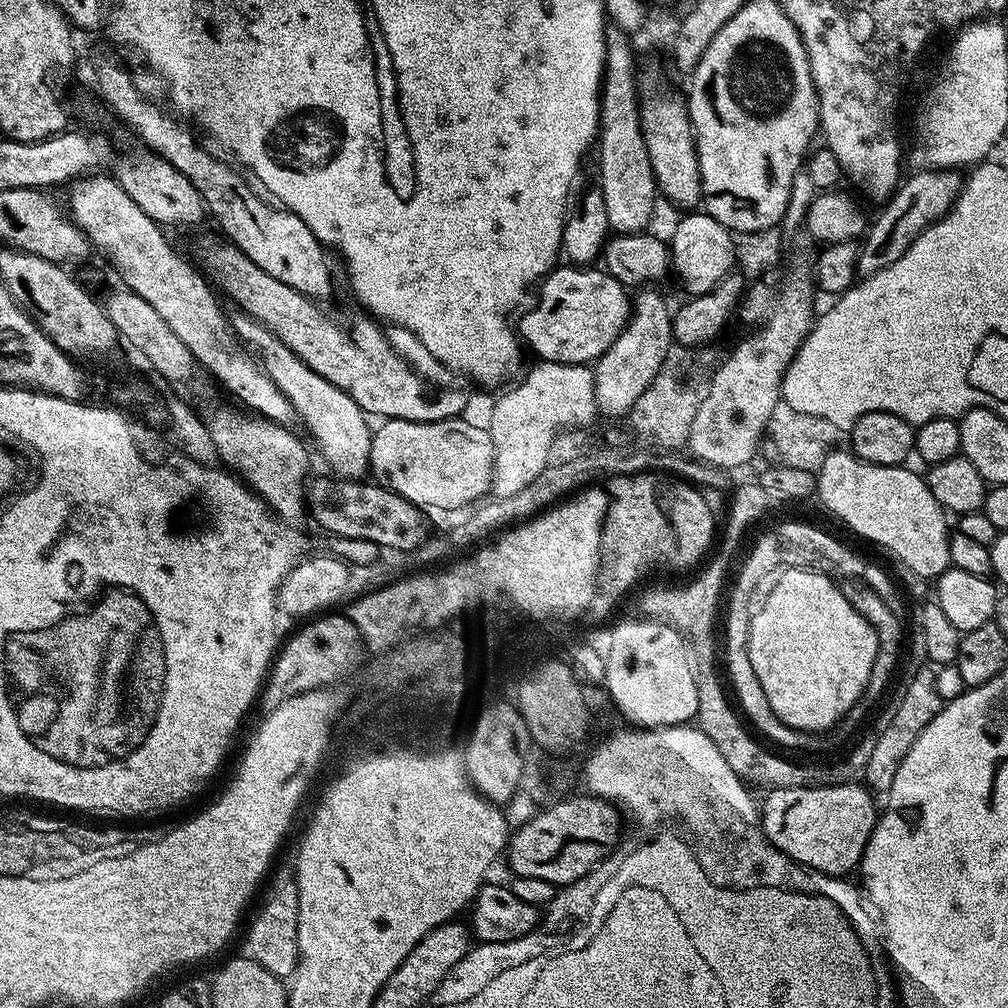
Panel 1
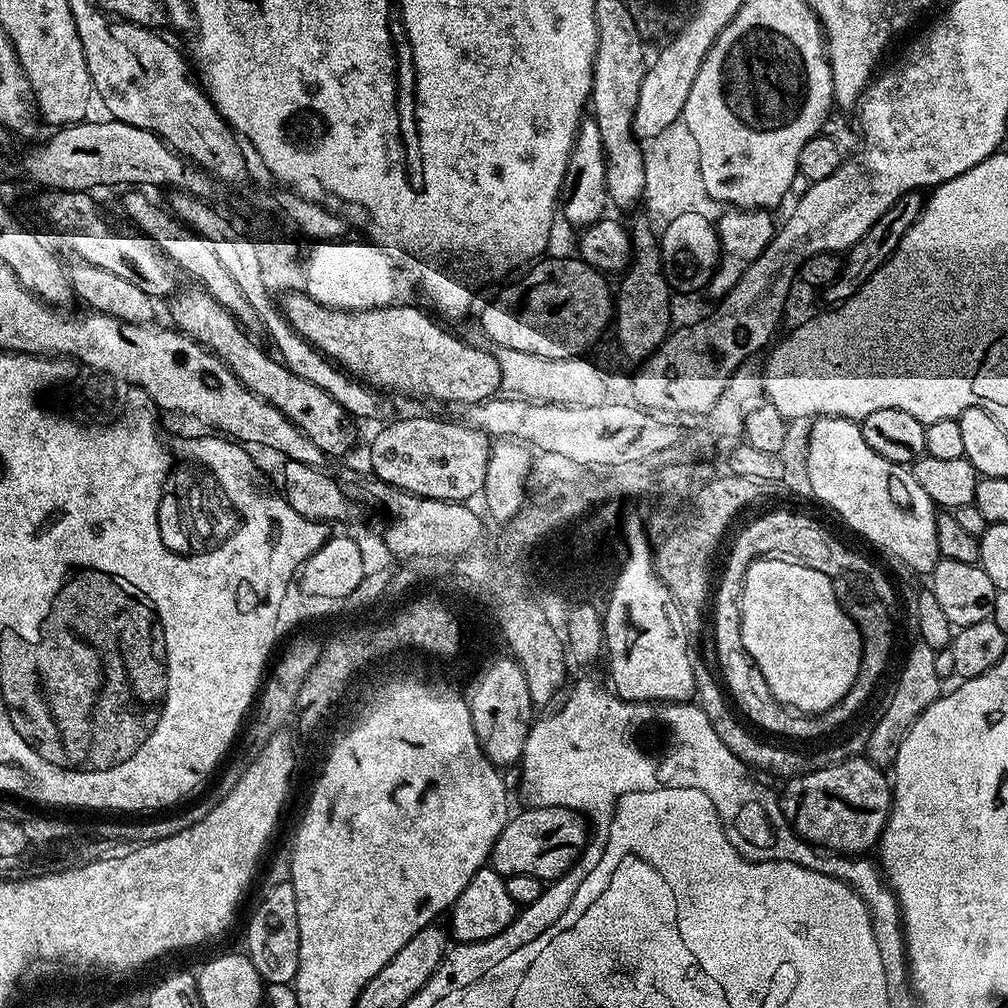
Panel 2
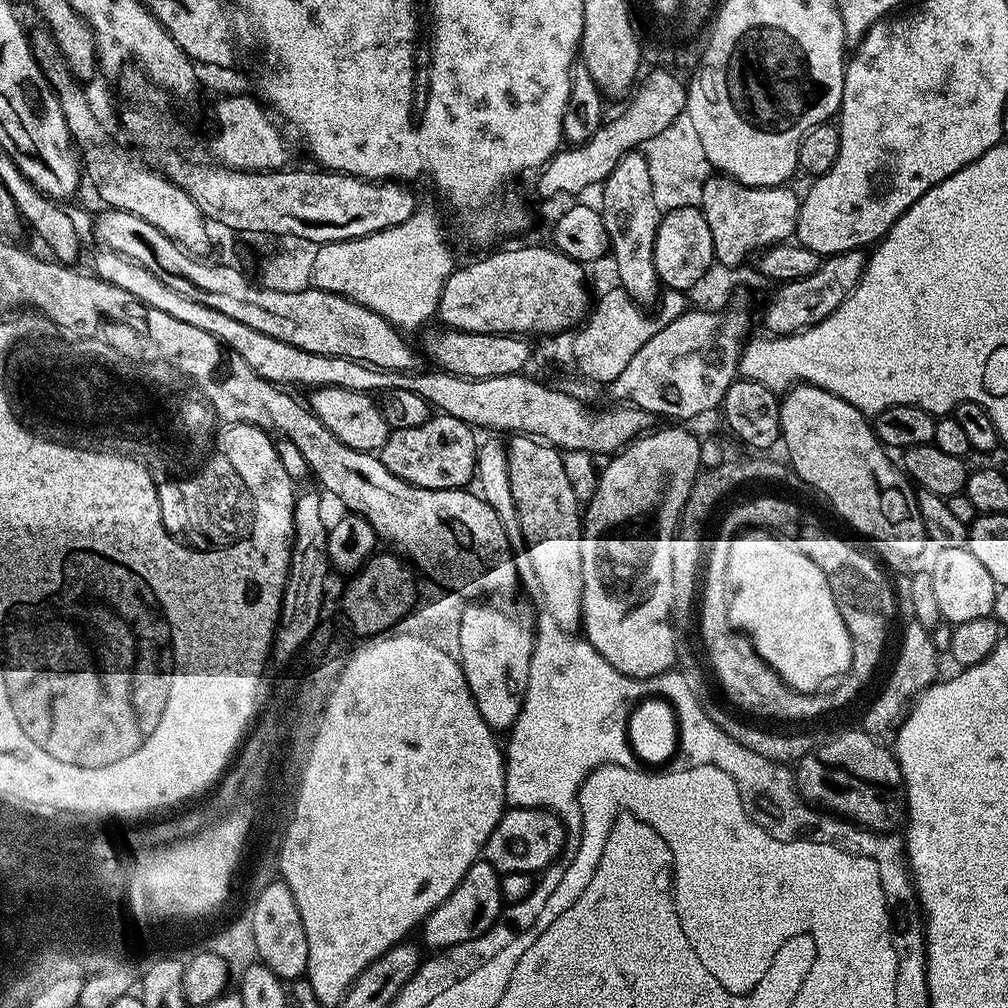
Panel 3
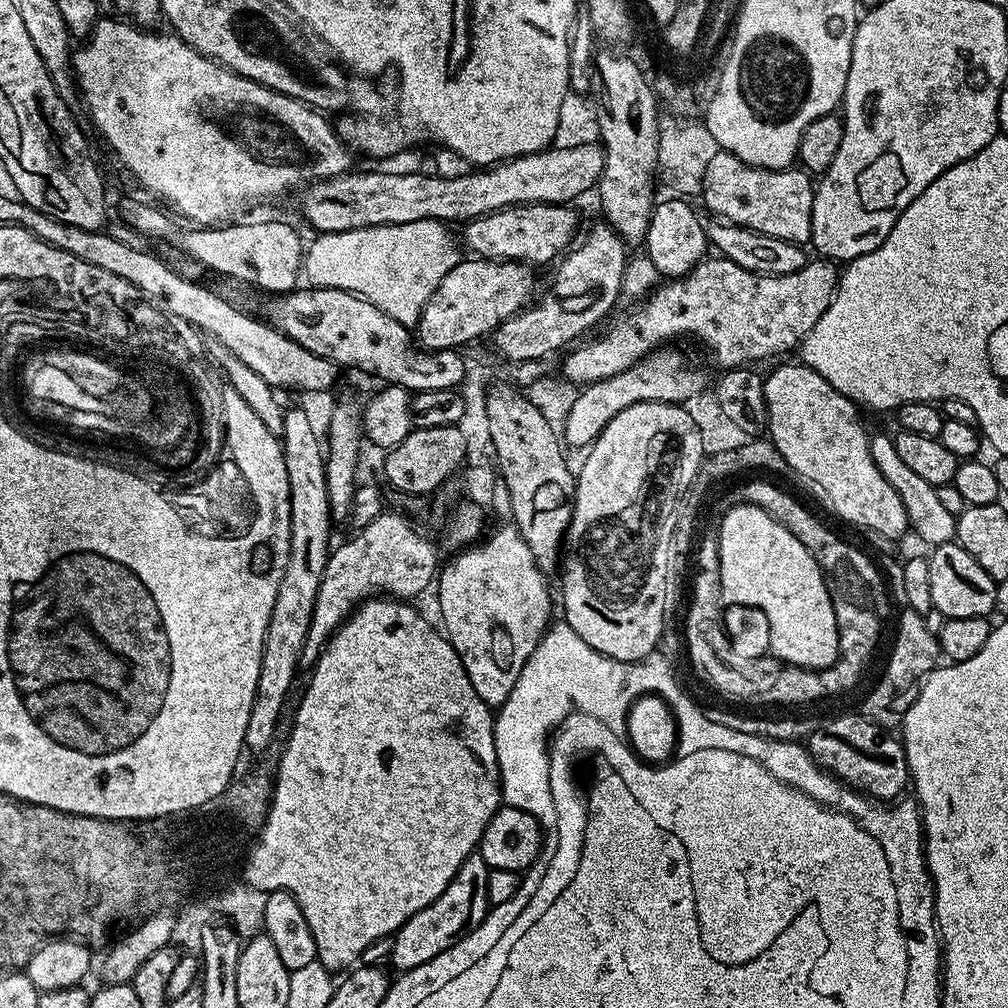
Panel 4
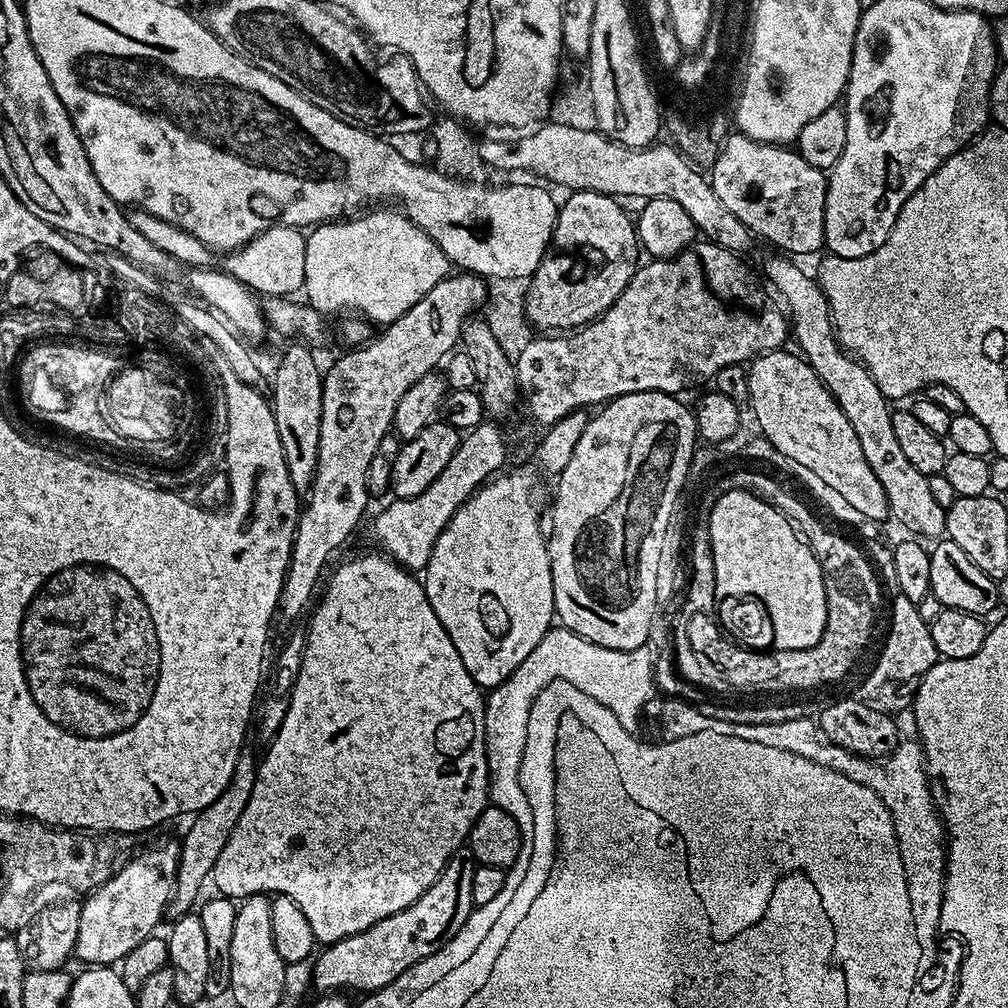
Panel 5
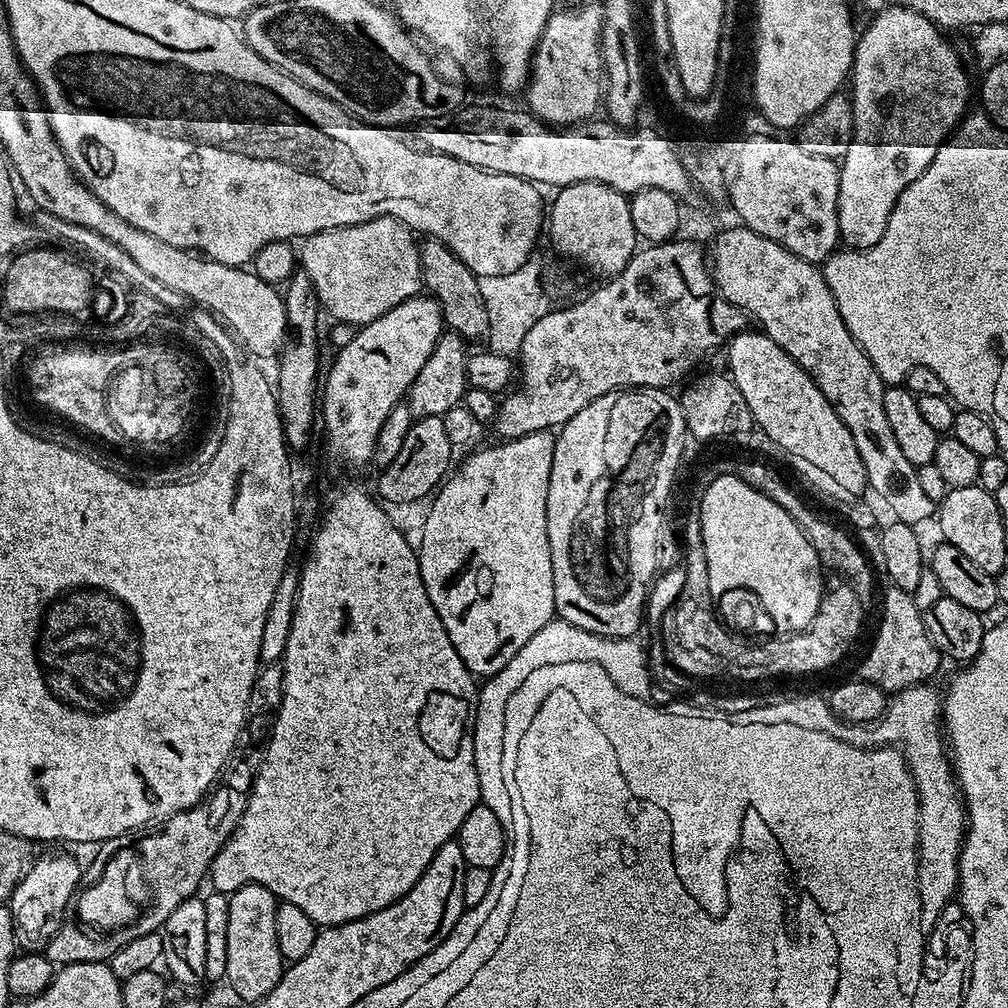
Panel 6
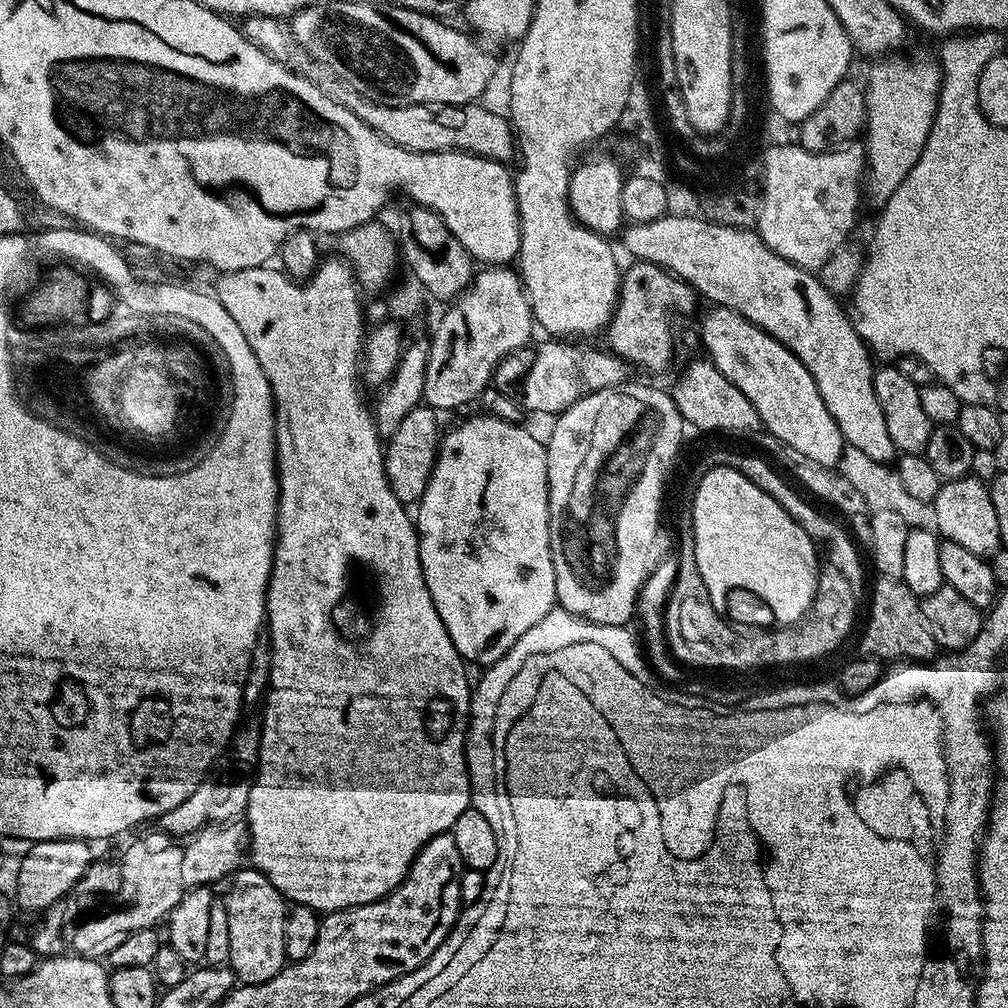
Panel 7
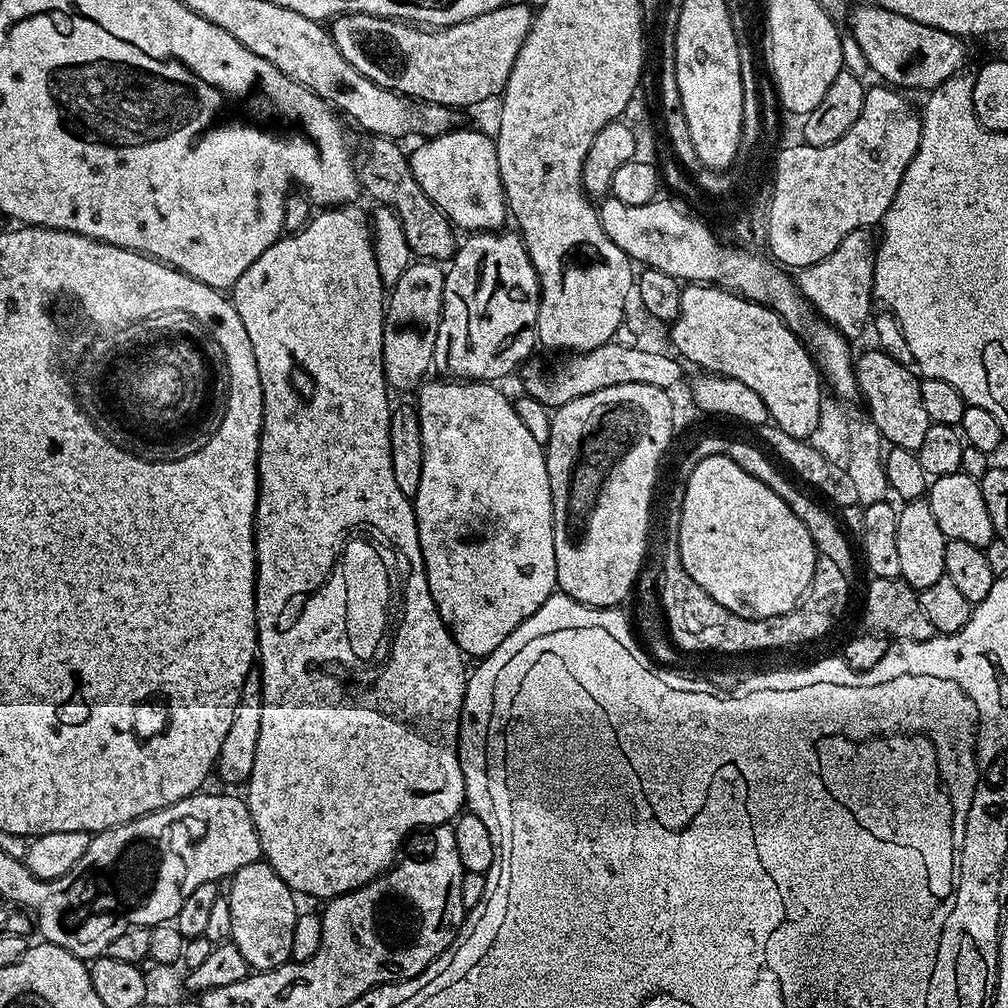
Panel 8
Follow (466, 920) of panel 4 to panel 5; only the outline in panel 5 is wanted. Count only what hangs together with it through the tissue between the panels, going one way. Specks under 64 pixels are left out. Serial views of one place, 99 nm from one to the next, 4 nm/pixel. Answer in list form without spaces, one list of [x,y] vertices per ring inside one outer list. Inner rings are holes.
[[[467,846],[457,850],[434,886],[430,886],[418,902],[406,906],[406,910],[398,914],[390,914],[390,918],[382,918],[382,922],[374,922],[374,926],[370,926],[370,930],[362,930],[362,934],[327,945],[315,957],[311,987],[320,994],[341,990],[375,994],[406,974],[406,970],[413,968],[419,960],[430,958],[430,954],[446,946],[446,942],[462,930],[471,914],[474,907],[474,870],[477,867],[476,859]]]

